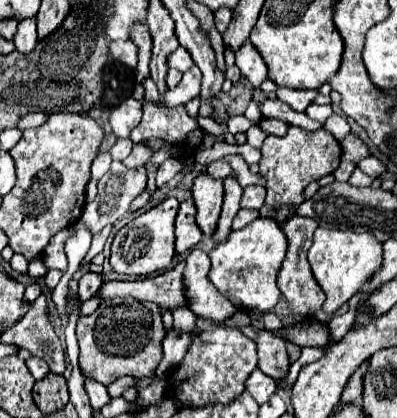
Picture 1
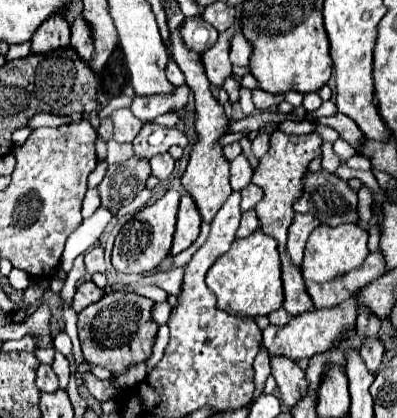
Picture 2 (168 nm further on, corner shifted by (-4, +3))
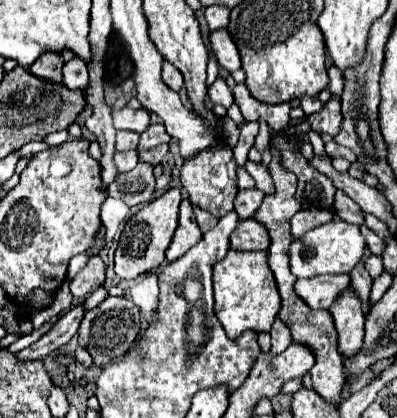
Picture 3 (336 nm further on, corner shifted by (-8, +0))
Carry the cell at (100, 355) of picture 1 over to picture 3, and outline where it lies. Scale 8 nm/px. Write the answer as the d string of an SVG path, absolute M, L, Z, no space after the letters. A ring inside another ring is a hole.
M108 296L98 308L84 314L80 332L78 332L78 342L90 352L96 366L106 366L112 360L126 354L126 350L134 344L140 330L142 330L142 322L140 322L138 306L126 296L120 296L120 298Z

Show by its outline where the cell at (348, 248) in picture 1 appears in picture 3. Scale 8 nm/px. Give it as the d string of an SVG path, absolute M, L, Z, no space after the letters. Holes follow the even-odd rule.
M334 218L322 226L308 230L300 238L294 238L290 244L290 270L296 278L312 278L318 274L350 274L350 270L360 262L364 254L366 240L360 234L360 226L348 224L340 218Z

